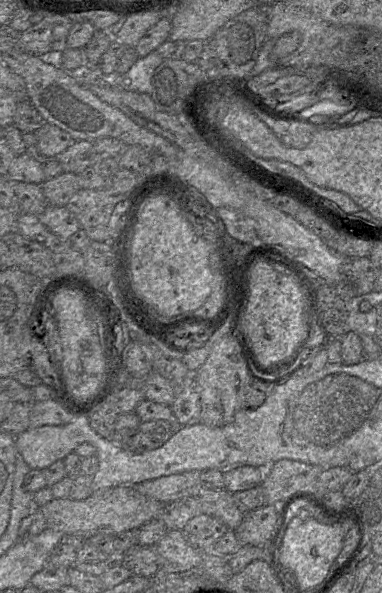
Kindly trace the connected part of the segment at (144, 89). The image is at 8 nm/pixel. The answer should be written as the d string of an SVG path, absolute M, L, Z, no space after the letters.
M155 50L145 57L138 58L126 73L115 72L114 75L107 77L111 83L124 90L151 94L153 73L163 60Z

